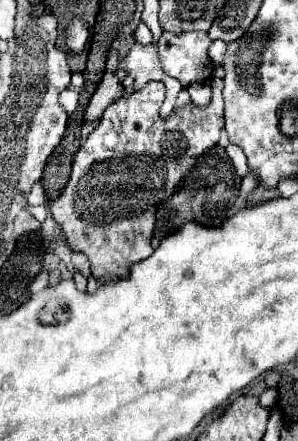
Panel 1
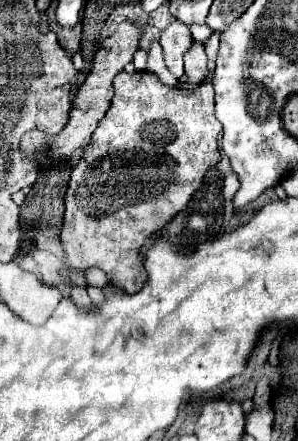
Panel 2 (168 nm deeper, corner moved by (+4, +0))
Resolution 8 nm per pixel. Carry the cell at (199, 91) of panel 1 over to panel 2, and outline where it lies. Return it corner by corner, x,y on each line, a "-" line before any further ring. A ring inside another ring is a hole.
195,43
185,55
185,81
189,85
201,85
207,77
207,57
201,43

